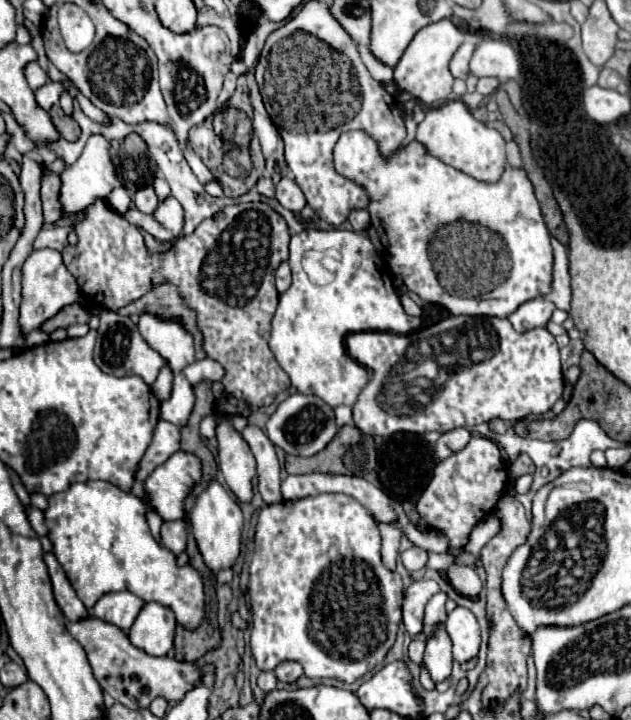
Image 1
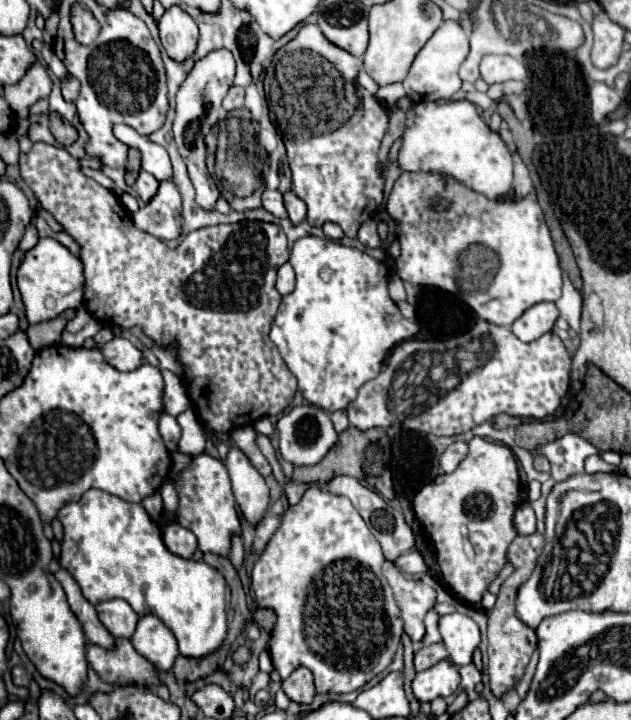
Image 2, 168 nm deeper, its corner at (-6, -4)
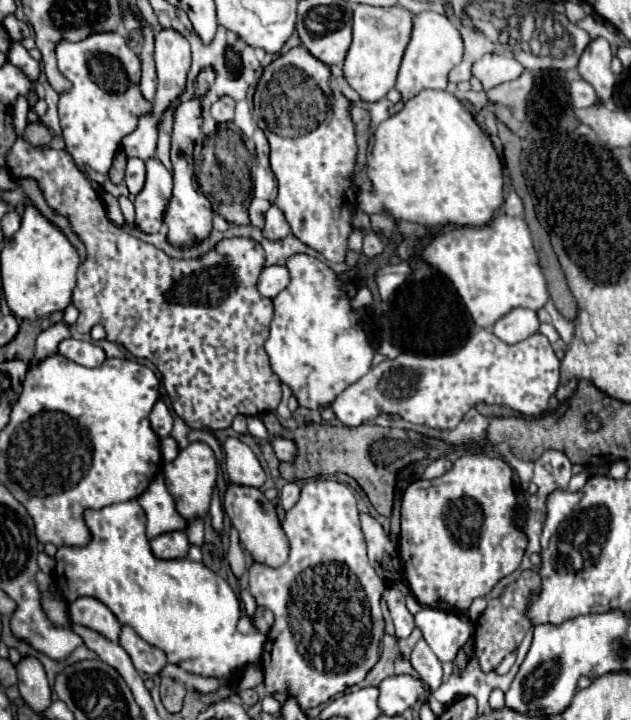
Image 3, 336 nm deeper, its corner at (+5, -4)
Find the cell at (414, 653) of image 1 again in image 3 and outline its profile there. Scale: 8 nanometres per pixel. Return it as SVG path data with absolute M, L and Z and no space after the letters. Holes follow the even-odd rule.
M420 640L410 656L412 668L418 672L418 676L432 688L436 690L442 682L442 664L436 658L436 654L428 648L428 644L424 644L424 640Z

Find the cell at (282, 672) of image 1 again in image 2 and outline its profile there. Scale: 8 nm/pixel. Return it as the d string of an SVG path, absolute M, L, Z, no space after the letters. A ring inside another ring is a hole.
M297 668L289 678L279 680L283 692L299 702L299 704L309 704L315 696L315 686L313 686L313 674L307 668Z

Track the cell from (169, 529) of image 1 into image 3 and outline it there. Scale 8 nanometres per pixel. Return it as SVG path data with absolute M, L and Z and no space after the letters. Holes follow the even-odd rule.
M168 532L164 536L156 536L156 540L150 542L152 554L162 560L174 560L184 558L188 554L188 538L186 532Z

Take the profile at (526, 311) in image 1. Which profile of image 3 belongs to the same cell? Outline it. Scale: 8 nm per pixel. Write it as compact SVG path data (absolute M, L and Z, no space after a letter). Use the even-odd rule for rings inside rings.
M514 308L508 314L504 314L492 328L492 332L506 344L516 344L526 340L528 336L536 334L540 326L540 320L536 312L526 308Z

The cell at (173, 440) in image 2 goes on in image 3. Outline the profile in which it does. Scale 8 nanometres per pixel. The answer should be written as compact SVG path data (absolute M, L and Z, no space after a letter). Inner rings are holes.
M158 400L152 408L152 414L150 414L150 424L152 424L152 430L160 436L160 438L166 438L170 436L172 432L172 414L168 410L168 406Z

